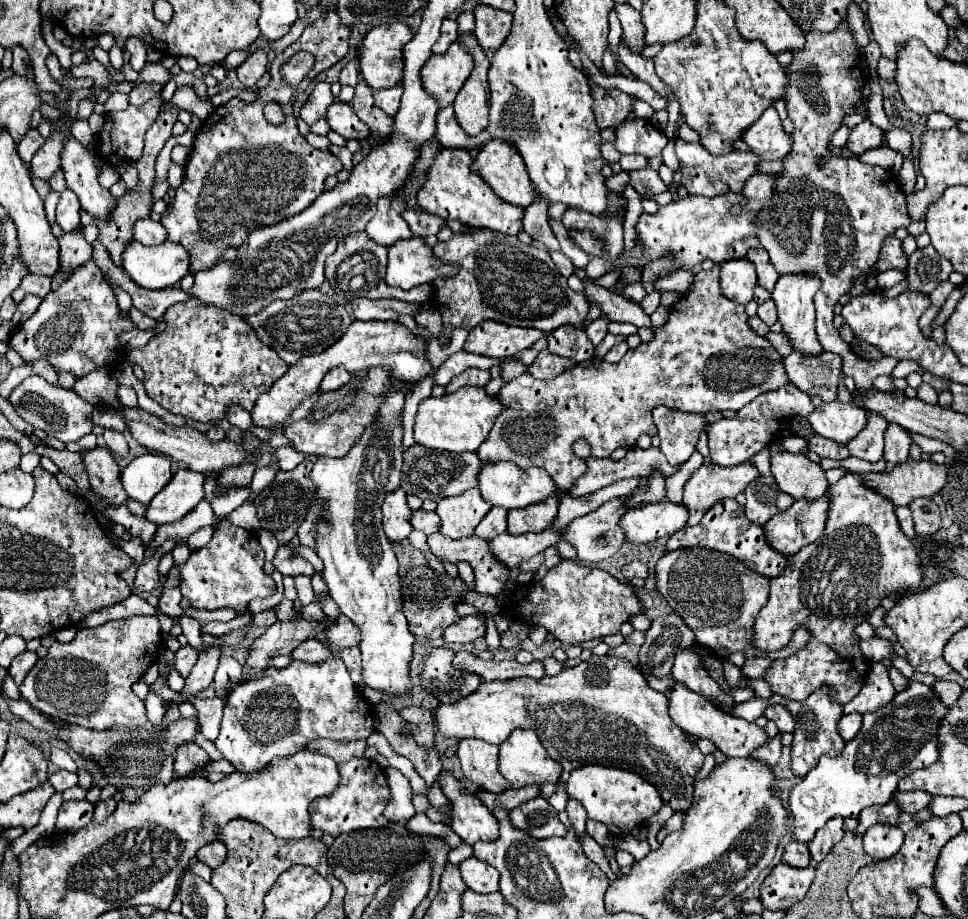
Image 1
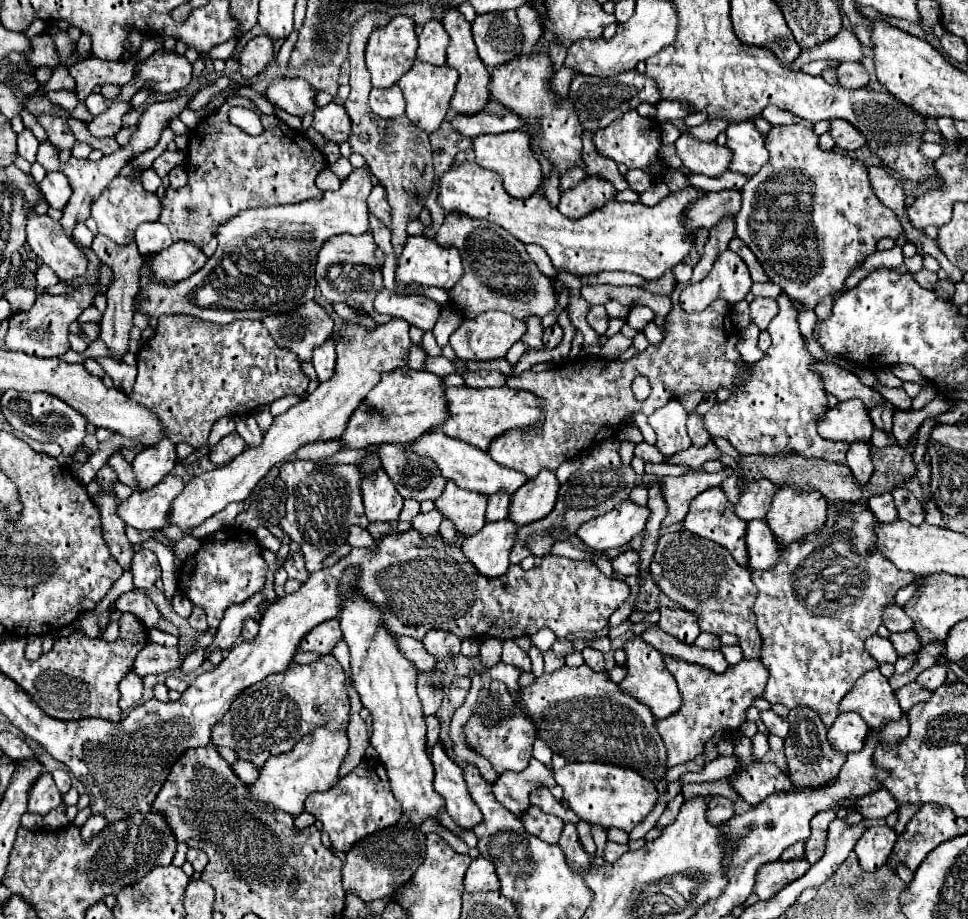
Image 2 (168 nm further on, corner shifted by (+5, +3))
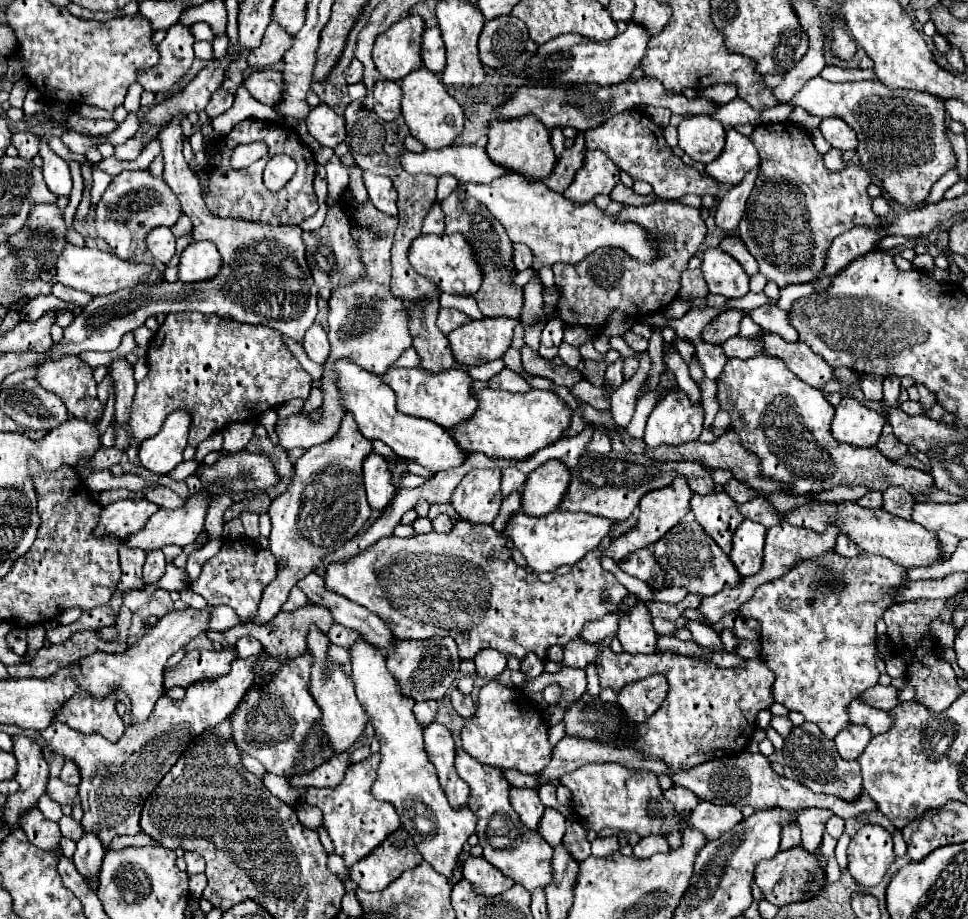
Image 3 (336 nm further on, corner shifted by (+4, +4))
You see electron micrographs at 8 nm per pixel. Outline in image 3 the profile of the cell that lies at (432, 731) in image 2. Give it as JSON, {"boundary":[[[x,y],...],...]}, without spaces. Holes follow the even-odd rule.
{"boundary":[[[426,700],[426,702],[416,702],[414,706],[414,714],[418,718],[418,722],[422,726],[428,726],[432,722],[436,722],[436,714],[438,714],[438,702],[436,700]]]}

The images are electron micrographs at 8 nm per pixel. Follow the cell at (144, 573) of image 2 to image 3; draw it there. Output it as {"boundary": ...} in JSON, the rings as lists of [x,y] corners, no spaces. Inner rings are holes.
{"boundary":[[[152,550],[146,556],[144,562],[144,584],[158,584],[158,580],[164,576],[164,568],[166,568],[166,560],[164,554],[160,550]]]}

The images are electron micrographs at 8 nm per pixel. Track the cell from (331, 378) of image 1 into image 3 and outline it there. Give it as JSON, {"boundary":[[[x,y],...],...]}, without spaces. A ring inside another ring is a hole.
{"boundary":[[[314,322],[304,336],[304,352],[308,354],[310,360],[314,360],[316,364],[322,364],[322,366],[326,364],[326,360],[330,356],[328,334],[318,322]]]}

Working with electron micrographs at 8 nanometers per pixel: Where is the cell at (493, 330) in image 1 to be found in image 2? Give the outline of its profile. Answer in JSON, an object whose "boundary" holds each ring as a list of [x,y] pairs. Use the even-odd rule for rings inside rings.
{"boundary":[[[485,311],[473,319],[465,319],[459,329],[449,337],[449,345],[455,355],[463,361],[489,361],[489,359],[503,359],[511,345],[519,341],[525,333],[525,323],[513,319],[513,315],[503,311]]]}

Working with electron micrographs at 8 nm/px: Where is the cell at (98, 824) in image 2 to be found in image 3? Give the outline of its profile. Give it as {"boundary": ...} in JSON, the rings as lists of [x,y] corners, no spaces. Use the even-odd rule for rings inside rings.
{"boundary":[[[84,834],[78,844],[76,844],[76,852],[74,852],[74,864],[78,868],[80,874],[88,876],[92,888],[96,888],[96,876],[100,872],[100,864],[104,858],[104,846],[102,840],[96,834]]]}

